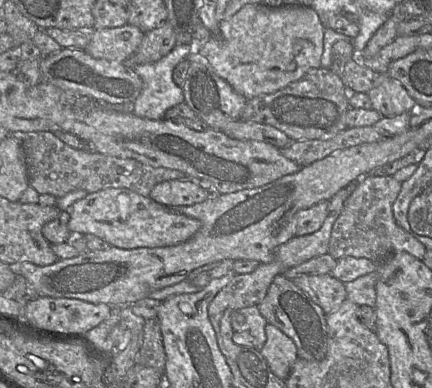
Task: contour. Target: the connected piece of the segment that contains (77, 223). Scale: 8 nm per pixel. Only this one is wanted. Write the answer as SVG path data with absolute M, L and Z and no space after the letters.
M106 188L88 193L74 202L68 211L68 229L71 233L93 234L110 246L122 249L177 245L190 239L201 227L199 220L125 188Z

